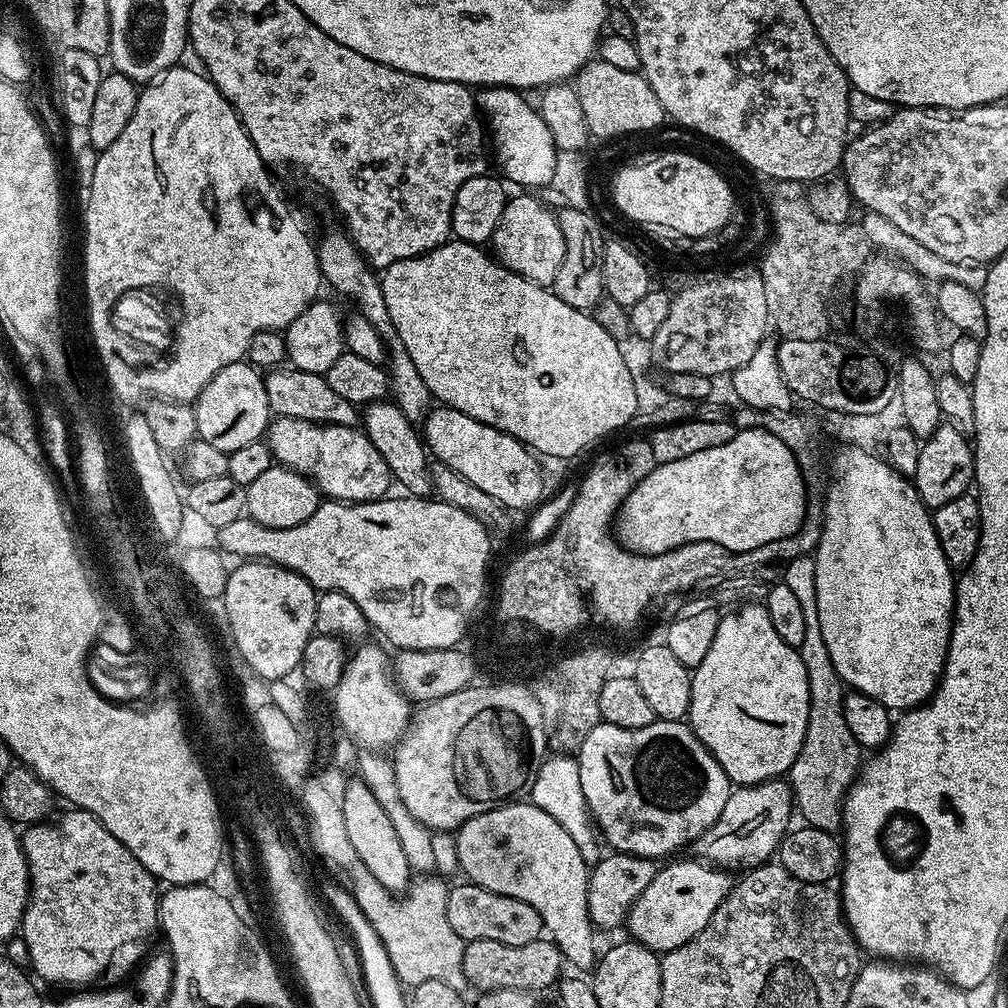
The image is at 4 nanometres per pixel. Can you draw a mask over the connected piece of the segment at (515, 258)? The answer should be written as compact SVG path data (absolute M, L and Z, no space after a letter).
M520 195L524 196L516 196L513 200L511 197L505 203L502 218L498 218L498 226L492 235L490 248L495 259L505 268L521 274L530 273L534 283L550 286L554 278L558 278L558 266L562 266L562 258L566 254L566 242L556 220L556 212L544 208L543 202L536 197L539 195Z

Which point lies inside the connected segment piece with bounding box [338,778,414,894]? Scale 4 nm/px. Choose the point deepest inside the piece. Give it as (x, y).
(368, 828)

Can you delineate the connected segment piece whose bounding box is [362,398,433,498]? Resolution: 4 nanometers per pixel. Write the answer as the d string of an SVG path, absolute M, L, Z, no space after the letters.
M391 399L374 400L362 412L362 430L382 454L382 462L392 471L393 481L401 484L409 496L428 498L433 495L430 456L417 425Z

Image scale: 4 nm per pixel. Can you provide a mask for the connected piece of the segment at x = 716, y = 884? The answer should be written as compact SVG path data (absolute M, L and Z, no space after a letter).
M691 858L692 860L676 860L673 859L671 862L673 864L668 864L659 869L656 873L656 877L652 879L650 882L650 886L646 886L646 890L642 890L642 894L638 897L637 900L632 904L632 908L629 909L628 915L626 917L626 929L628 928L627 935L631 937L631 939L635 940L636 943L641 944L642 946L646 946L650 951L655 952L657 954L663 954L669 952L670 950L674 950L678 946L682 946L686 942L690 942L690 938L694 938L694 934L698 934L698 930L702 930L702 926L706 926L706 922L710 922L710 918L714 914L714 910L718 910L718 906L728 897L728 891L732 889L734 880L733 877L728 877L724 870L717 870L713 865L707 862L701 862L699 859Z

